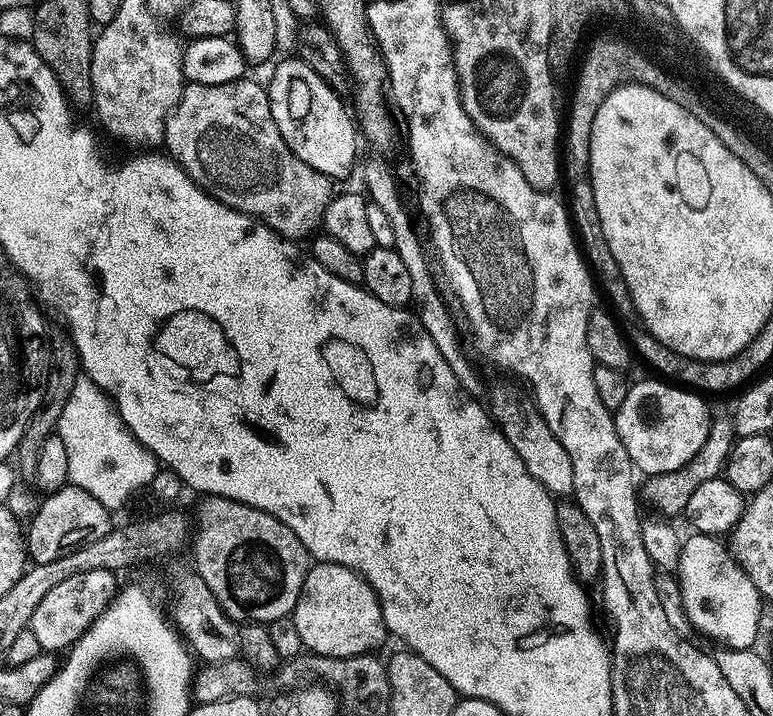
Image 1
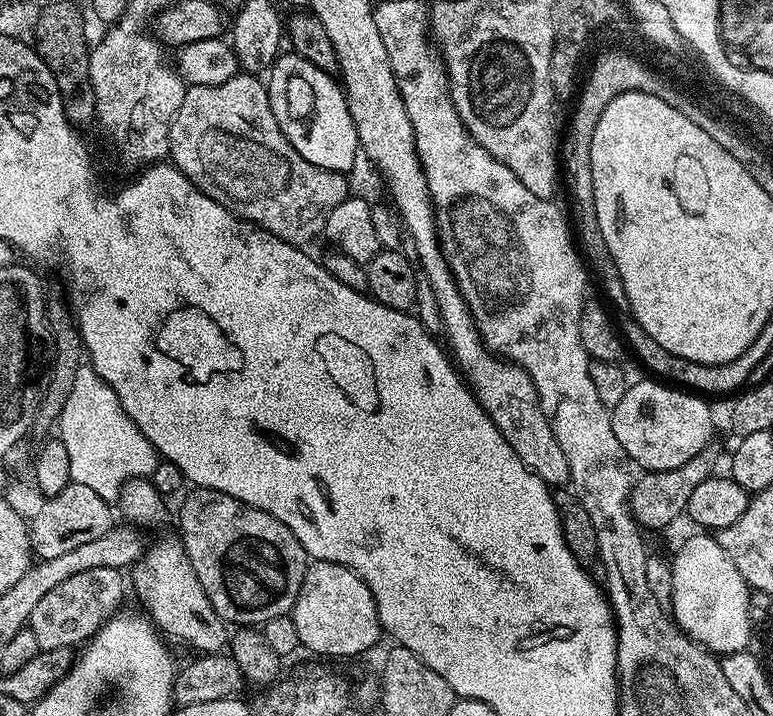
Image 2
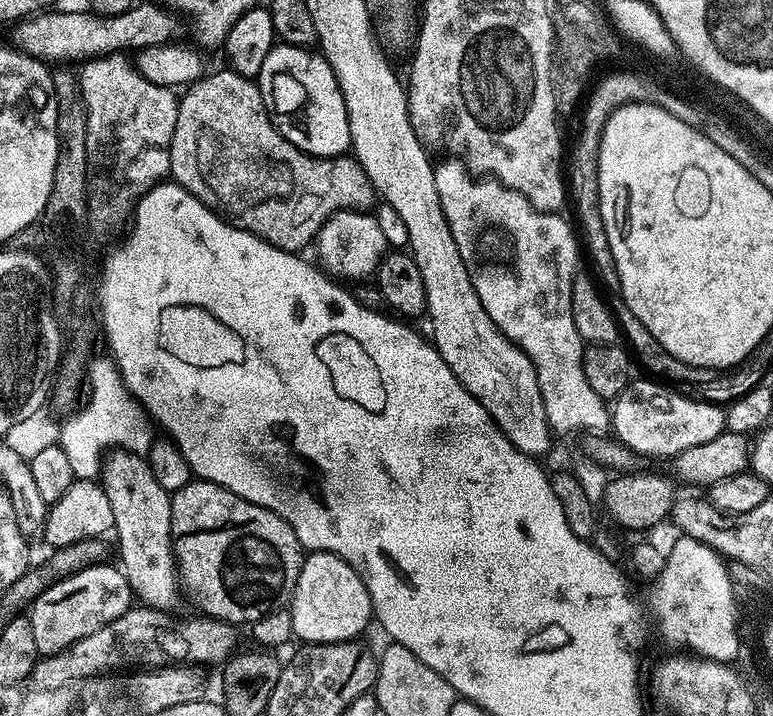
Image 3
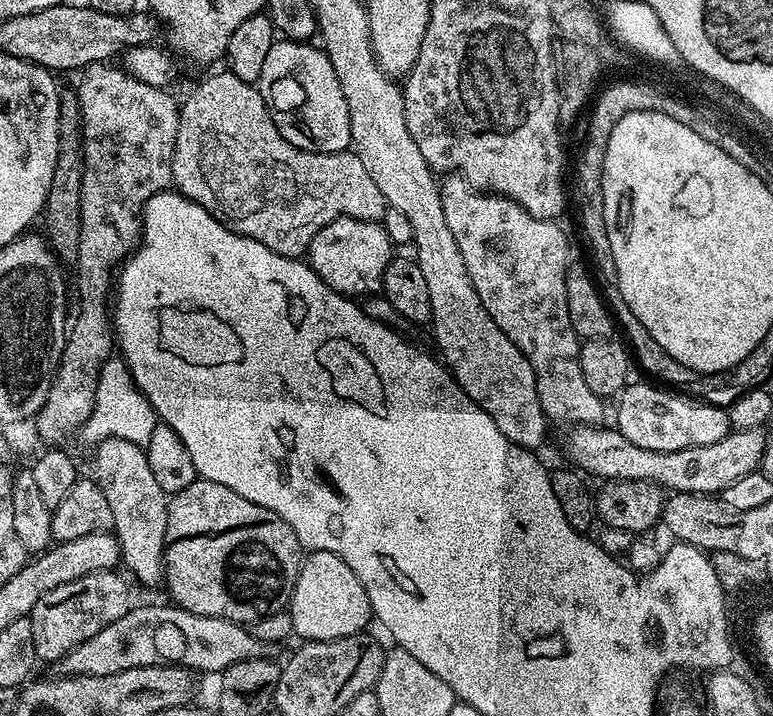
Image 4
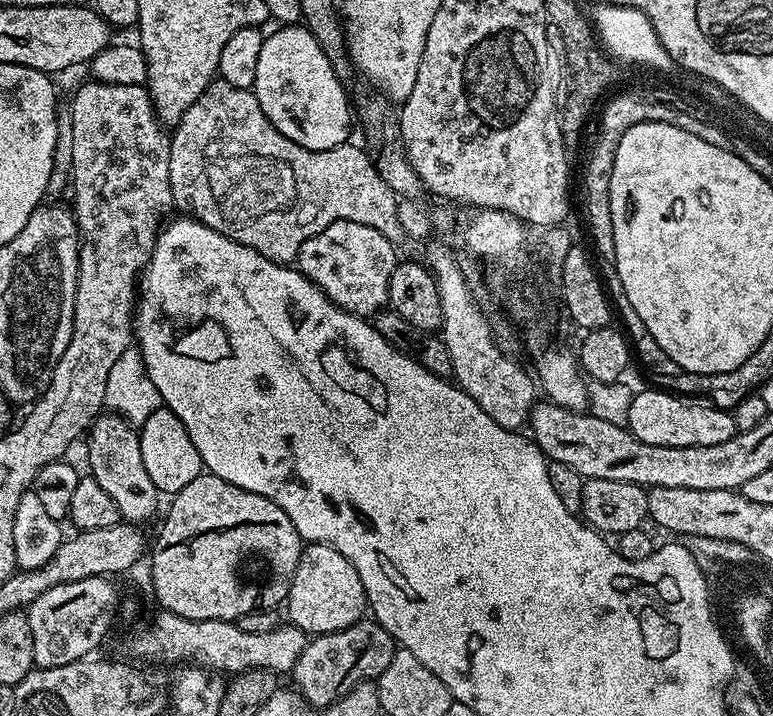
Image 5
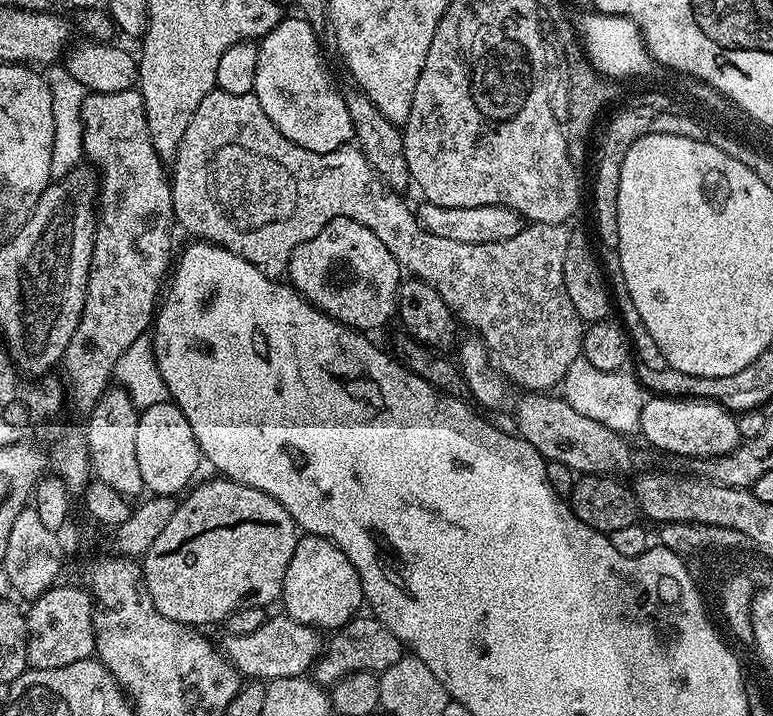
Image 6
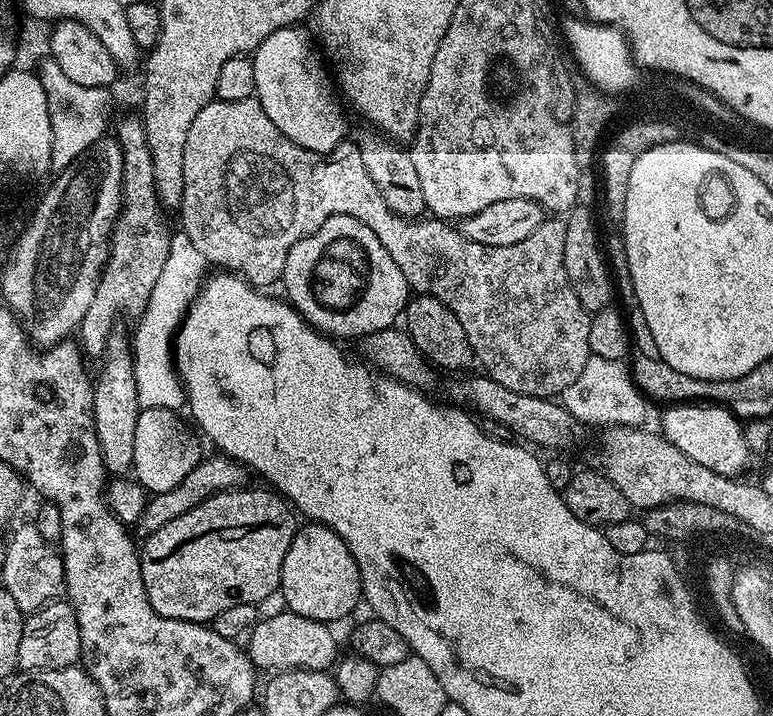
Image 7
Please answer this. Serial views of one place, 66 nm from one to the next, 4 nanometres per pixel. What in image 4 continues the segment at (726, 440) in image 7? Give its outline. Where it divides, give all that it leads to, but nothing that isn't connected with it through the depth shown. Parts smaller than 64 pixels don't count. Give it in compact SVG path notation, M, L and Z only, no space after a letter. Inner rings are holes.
M632 382L619 393L620 405L616 408L614 424L622 435L630 438L630 442L634 442L636 446L646 446L646 450L669 452L718 442L723 436L728 435L730 431L728 413L723 407L715 408L712 404L699 404L696 400L675 396L672 393L675 391L652 384Z

